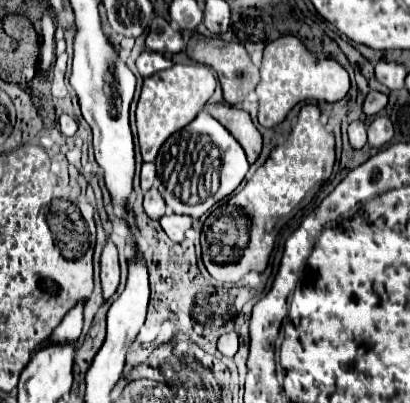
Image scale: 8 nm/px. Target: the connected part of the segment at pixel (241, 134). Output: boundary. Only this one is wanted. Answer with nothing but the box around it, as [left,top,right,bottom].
[207,103,263,163]

